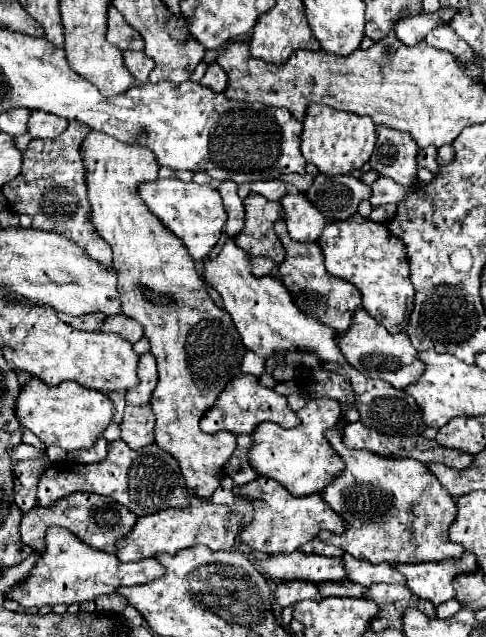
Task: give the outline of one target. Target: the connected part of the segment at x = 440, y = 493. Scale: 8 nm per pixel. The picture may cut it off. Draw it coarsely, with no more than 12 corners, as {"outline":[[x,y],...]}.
{"outline":[[369,450],[321,496],[329,544],[373,564],[461,558],[457,504],[427,466]]}

